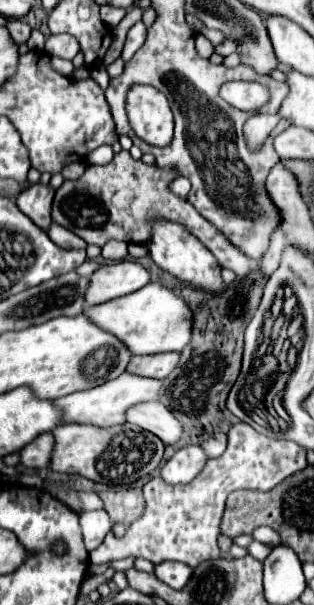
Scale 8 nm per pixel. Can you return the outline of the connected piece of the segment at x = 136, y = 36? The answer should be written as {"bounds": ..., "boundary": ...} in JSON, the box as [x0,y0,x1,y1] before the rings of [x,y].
{"bounds":[122,22,146,62],"boundary":[[[142,22],[134,24],[134,28],[128,32],[128,38],[126,38],[126,44],[124,44],[124,50],[122,50],[122,58],[124,62],[128,62],[132,58],[132,54],[144,44],[146,40],[146,26]]]}

